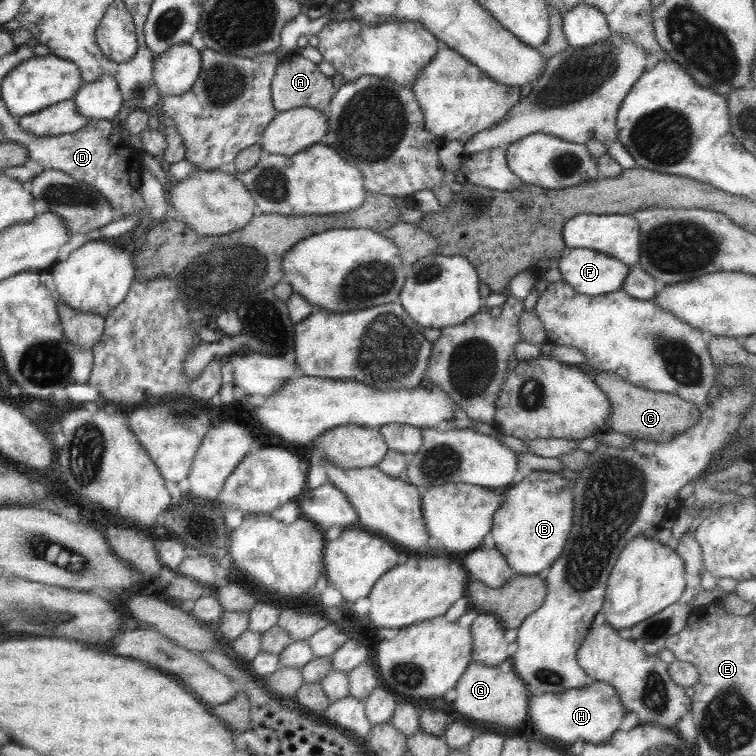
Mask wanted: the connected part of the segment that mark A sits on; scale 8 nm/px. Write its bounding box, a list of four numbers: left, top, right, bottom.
[270,56,337,113]

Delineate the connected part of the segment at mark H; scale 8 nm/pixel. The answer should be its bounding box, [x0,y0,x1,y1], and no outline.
[528,681,627,744]

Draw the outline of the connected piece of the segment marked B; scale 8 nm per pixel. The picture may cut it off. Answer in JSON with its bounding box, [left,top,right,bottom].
[492,470,574,575]

